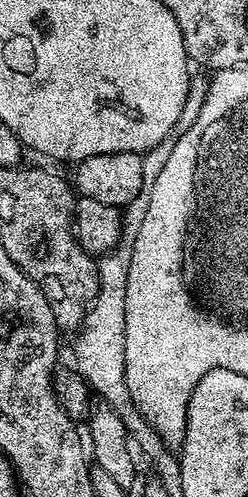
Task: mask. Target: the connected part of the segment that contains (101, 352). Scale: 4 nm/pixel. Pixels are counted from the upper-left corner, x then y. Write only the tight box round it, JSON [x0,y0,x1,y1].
[75,103,198,457]

